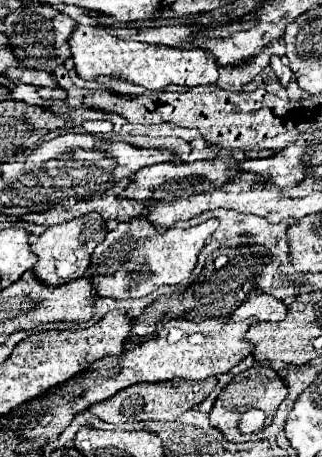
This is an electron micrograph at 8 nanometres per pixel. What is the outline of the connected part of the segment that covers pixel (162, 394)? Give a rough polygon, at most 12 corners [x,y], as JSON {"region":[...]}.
{"region":[[205,381],[137,383],[89,411],[113,425],[173,421],[213,391]]}

